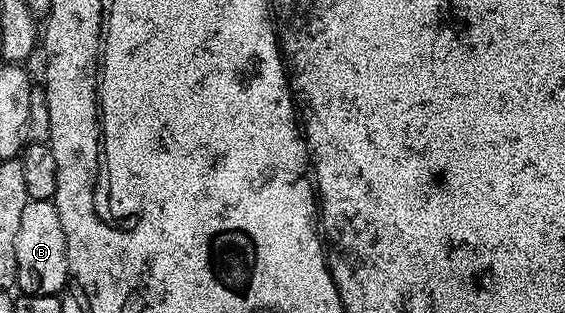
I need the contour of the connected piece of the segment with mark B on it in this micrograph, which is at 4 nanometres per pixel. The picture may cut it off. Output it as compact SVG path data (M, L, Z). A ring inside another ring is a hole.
M30 201L24 207L20 222L20 235L16 238L16 267L18 268L17 288L23 294L48 295L53 297L61 294L62 288L67 288L66 275L66 244L64 243L64 227L60 227L60 215L56 211L53 201Z

